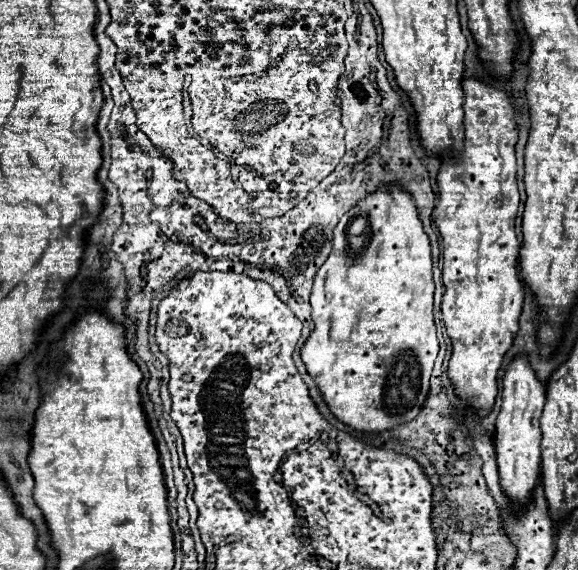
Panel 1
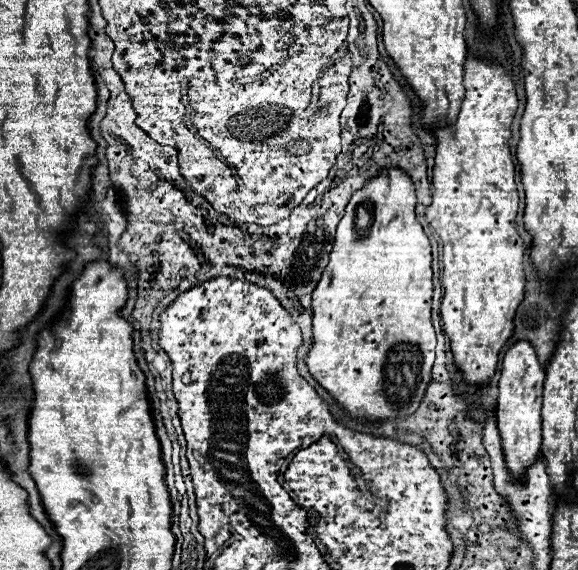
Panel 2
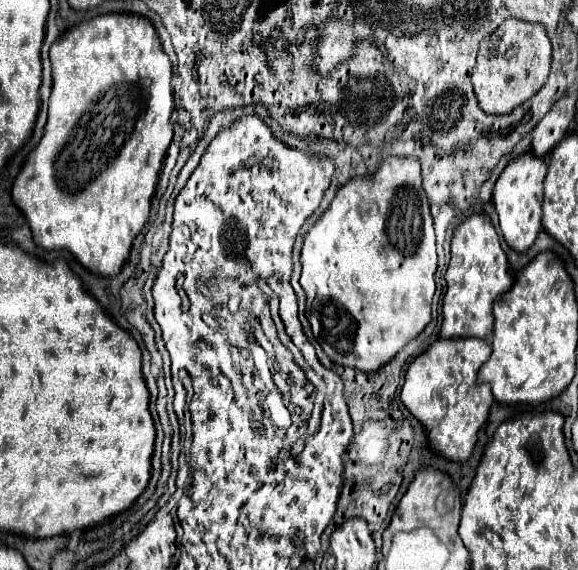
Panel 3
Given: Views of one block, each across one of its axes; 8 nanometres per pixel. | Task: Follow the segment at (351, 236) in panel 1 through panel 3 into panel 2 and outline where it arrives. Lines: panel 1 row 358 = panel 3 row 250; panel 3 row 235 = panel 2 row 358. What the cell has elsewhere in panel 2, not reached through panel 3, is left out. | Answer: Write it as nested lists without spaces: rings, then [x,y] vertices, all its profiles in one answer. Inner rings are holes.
[[[400,168],[382,170],[370,178],[346,206],[330,262],[312,292],[314,342],[306,356],[310,374],[354,418],[406,418],[418,410],[434,364],[436,334],[430,322],[432,254],[430,242],[414,214],[416,196],[412,178]]]

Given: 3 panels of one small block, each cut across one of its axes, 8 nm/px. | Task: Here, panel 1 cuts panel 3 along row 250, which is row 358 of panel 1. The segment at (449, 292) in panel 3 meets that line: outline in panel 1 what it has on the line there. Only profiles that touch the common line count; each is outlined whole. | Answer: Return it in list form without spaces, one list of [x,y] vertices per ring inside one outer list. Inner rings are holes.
[[[464,80],[464,152],[460,158],[444,158],[438,172],[438,206],[434,208],[434,222],[442,234],[442,278],[446,294],[442,298],[442,316],[452,340],[452,358],[448,362],[448,378],[456,394],[474,408],[476,418],[492,412],[498,396],[498,370],[504,354],[518,332],[518,314],[522,312],[524,286],[518,278],[518,250],[520,242],[514,232],[514,222],[520,206],[516,182],[516,142],[518,130],[514,124],[514,110],[508,96],[480,80]]]

